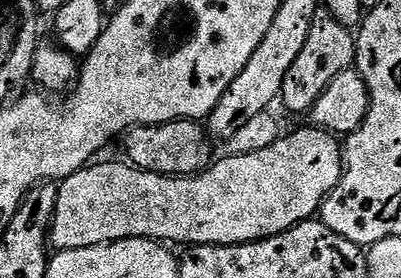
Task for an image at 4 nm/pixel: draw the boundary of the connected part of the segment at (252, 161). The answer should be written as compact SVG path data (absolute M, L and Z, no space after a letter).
M305 128L287 137L286 134L279 136L278 141L272 143L272 147L264 147L264 151L238 151L233 154L235 157L222 157L219 161L217 158L202 172L189 177L164 177L160 173L149 173L135 169L122 159L91 163L85 169L68 175L58 185L56 211L50 224L50 245L58 251L72 251L107 245L109 241L123 241L129 237L143 237L181 247L243 245L280 235L301 221L311 220L321 210L322 200L342 178L343 142L323 129Z

